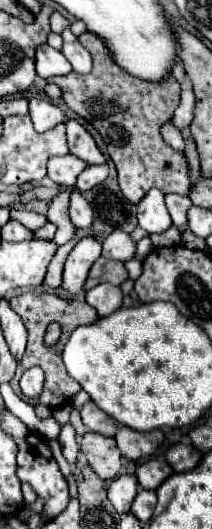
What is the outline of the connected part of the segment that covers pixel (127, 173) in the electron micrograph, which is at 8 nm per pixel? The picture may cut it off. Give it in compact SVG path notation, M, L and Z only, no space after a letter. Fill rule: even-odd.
M83 33L79 37L85 49L93 57L93 69L89 75L69 73L65 77L49 79L61 89L61 97L71 111L87 119L109 145L109 157L113 159L119 173L119 187L131 203L139 203L151 187L167 193L189 195L189 163L187 157L173 151L161 137L161 125L173 117L179 105L179 83L169 79L167 83L149 83L121 71L105 49L103 41L93 33Z

